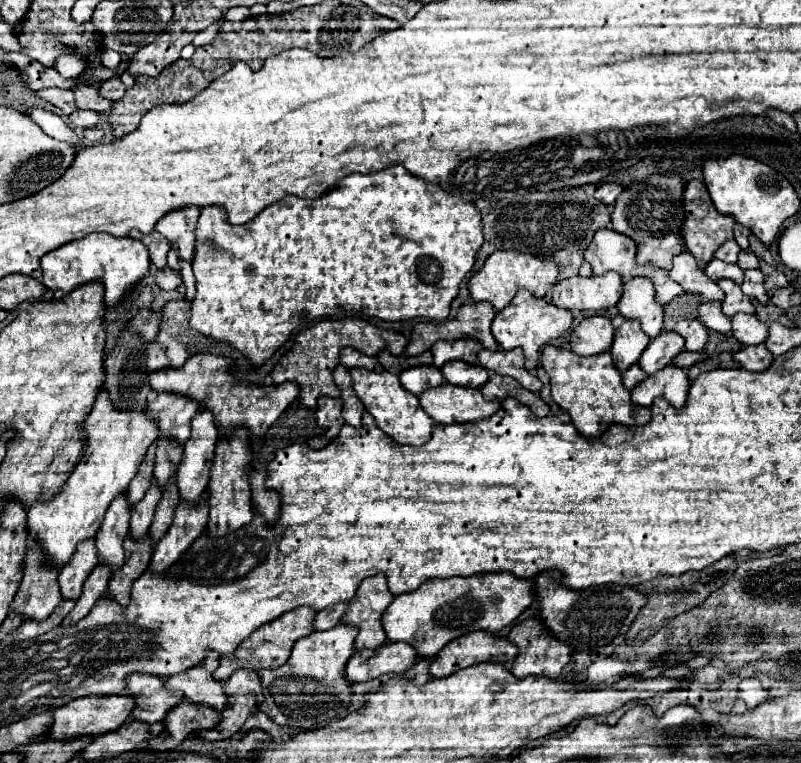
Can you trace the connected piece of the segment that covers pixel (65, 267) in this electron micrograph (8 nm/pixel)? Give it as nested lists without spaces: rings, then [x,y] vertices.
[[[92,233],[84,239],[70,241],[42,257],[42,283],[52,289],[54,297],[64,297],[70,291],[88,283],[102,279],[106,289],[106,305],[116,305],[128,289],[148,275],[150,257],[148,249],[144,249],[142,241],[134,241],[130,237],[114,237],[108,233]]]

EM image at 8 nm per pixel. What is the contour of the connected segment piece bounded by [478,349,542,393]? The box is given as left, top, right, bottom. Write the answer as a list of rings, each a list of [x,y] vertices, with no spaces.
[[[482,349],[478,355],[478,363],[488,371],[516,379],[528,391],[538,393],[542,389],[542,381],[524,369],[524,353],[520,349],[512,349],[512,351]]]

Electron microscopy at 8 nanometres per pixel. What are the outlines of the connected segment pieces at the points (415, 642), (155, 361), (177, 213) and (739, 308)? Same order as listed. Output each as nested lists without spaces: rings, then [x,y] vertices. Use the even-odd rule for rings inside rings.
[[[478,573],[476,577],[448,577],[444,581],[440,579],[424,581],[420,589],[394,597],[392,605],[382,615],[382,625],[388,635],[388,641],[406,641],[418,651],[420,657],[434,657],[448,641],[464,633],[470,631],[498,633],[500,629],[510,625],[534,601],[536,593],[532,593],[532,585],[534,581],[520,581],[518,577],[512,577],[512,573]]]
[[[158,341],[148,343],[146,357],[148,357],[148,371],[158,371],[158,369],[170,367],[170,361],[166,357],[166,349]]]
[[[188,205],[184,209],[174,209],[172,213],[166,213],[156,223],[156,231],[162,233],[172,245],[178,245],[180,259],[192,261],[198,215],[200,215],[200,207]]]
[[[720,279],[718,281],[720,289],[726,293],[726,299],[722,301],[722,311],[724,315],[732,317],[734,313],[754,313],[754,305],[750,301],[750,297],[746,297],[742,293],[742,289],[730,281],[730,279]]]

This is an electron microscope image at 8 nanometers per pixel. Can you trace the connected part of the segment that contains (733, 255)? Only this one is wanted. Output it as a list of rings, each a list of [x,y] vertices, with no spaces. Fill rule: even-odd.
[[[734,239],[726,241],[718,251],[716,251],[716,259],[724,261],[724,263],[736,263],[738,261],[738,253],[740,253],[740,247]]]

